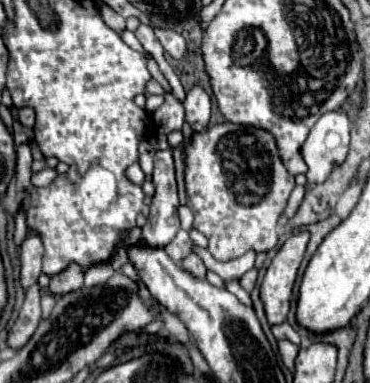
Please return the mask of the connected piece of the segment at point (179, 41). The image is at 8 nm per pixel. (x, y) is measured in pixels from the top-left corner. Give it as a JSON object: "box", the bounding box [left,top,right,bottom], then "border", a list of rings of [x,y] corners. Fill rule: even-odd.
{"box":[155,29,187,59],"border":[[[155,29],[155,35],[161,41],[165,53],[169,53],[173,59],[181,59],[185,55],[187,45],[185,45],[185,39],[181,33],[171,31],[171,29]]]}

